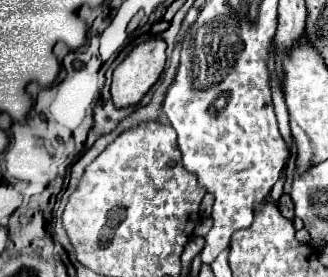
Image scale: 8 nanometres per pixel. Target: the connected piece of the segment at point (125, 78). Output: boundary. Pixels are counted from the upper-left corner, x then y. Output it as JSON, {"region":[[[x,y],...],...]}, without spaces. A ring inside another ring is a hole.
{"region":[[[148,40],[136,46],[114,70],[112,100],[116,108],[140,104],[148,90],[158,82],[166,64],[166,42]]]}

